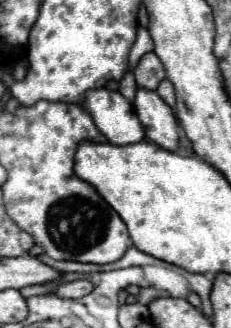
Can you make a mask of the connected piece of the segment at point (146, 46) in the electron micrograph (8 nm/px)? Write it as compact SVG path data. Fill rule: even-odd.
M138 28L138 38L136 38L136 42L134 42L132 50L130 50L130 66L128 66L128 70L134 70L136 64L138 64L138 60L144 54L152 52L152 50L154 50L154 42L152 42L148 30L146 28Z

